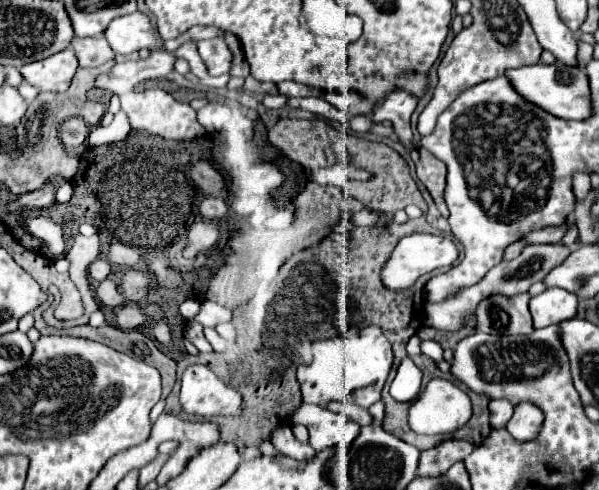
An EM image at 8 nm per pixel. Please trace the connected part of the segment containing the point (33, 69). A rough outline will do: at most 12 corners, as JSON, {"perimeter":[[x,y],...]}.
{"perimeter":[[71,48],[25,64],[25,82],[65,92],[79,68]]}

